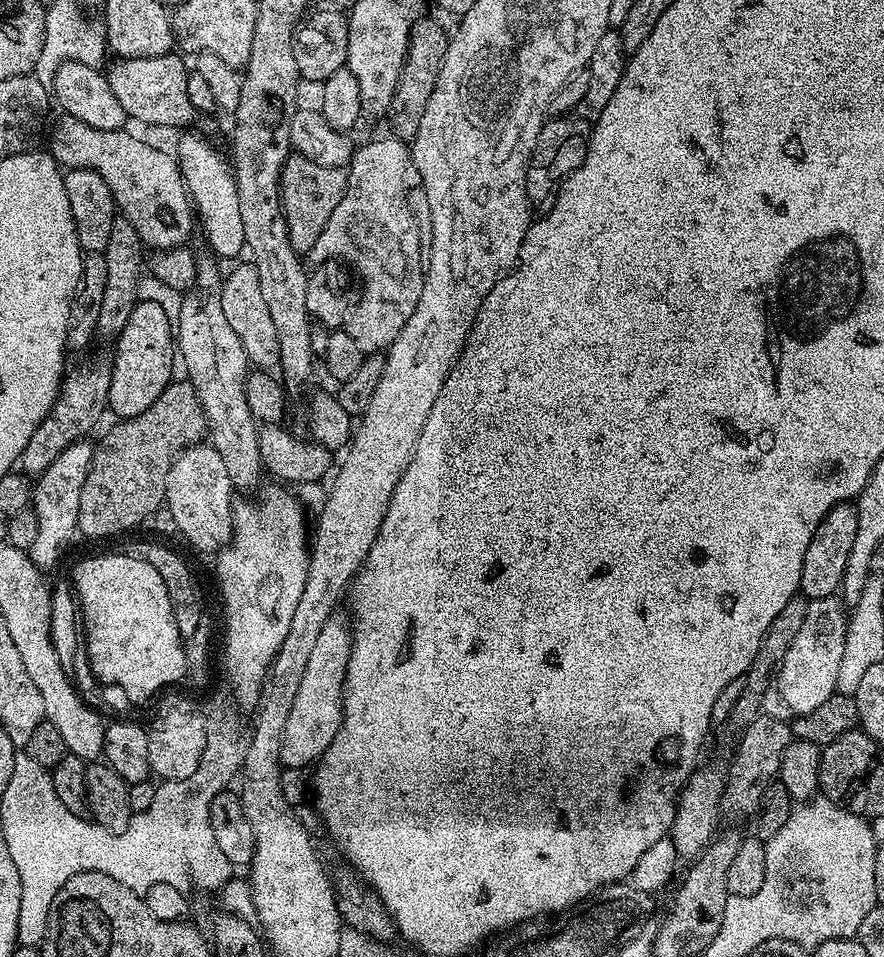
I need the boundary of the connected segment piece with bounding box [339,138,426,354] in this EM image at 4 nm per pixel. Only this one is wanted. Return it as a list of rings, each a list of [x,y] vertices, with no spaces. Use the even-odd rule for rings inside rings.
[[[387,138],[388,140],[372,140],[369,142],[369,144],[364,144],[355,149],[352,153],[352,159],[350,163],[347,165],[346,171],[348,173],[347,176],[347,188],[346,188],[346,194],[343,195],[342,202],[339,203],[340,205],[340,212],[344,212],[344,214],[360,214],[360,212],[366,212],[366,218],[372,218],[372,220],[380,220],[382,224],[384,224],[384,228],[386,228],[386,232],[394,232],[392,236],[394,236],[394,240],[392,240],[392,248],[400,248],[398,252],[396,250],[390,250],[392,254],[396,254],[396,256],[404,256],[404,258],[392,258],[392,264],[398,260],[398,266],[400,266],[400,262],[404,260],[404,274],[392,274],[392,276],[388,276],[388,278],[380,278],[378,280],[378,286],[372,286],[372,296],[368,296],[368,304],[364,306],[359,306],[356,305],[355,308],[351,309],[350,315],[347,317],[346,320],[346,330],[350,334],[350,338],[354,338],[354,343],[357,344],[358,350],[362,350],[365,352],[365,354],[380,354],[383,353],[385,350],[392,345],[394,342],[394,338],[398,338],[398,334],[402,330],[402,326],[406,326],[406,322],[410,322],[410,314],[414,314],[414,310],[417,309],[417,304],[419,298],[421,298],[421,292],[422,292],[422,286],[424,285],[424,277],[426,275],[425,269],[424,268],[416,268],[416,250],[417,248],[422,246],[422,239],[420,239],[420,234],[419,234],[419,227],[418,227],[418,222],[410,222],[410,217],[408,214],[413,211],[412,204],[408,202],[408,182],[409,180],[415,181],[417,179],[417,175],[415,172],[415,168],[413,166],[413,160],[412,160],[412,154],[411,154],[411,149],[409,148],[409,145],[405,143],[405,141],[402,140],[397,140],[395,138]]]

